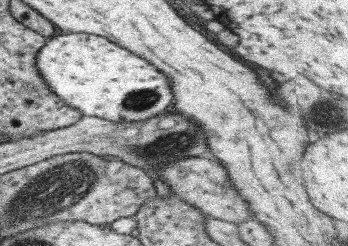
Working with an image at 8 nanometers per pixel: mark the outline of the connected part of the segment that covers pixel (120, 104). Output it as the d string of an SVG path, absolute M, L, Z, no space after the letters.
M64 32L62 35L47 39L39 53L35 55L35 67L51 93L65 105L76 109L82 116L94 115L109 121L143 121L163 112L173 101L172 93L161 72L144 59L133 57L130 51L95 35Z

